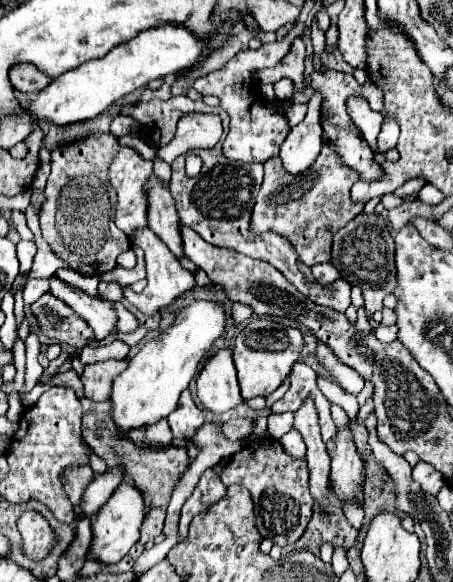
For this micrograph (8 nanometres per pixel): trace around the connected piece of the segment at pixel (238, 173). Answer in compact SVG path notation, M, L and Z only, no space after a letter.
M222 141L212 149L196 149L194 153L204 159L204 167L202 167L198 177L192 177L192 179L186 177L186 173L184 173L184 159L186 157L184 155L174 159L174 163L172 163L170 189L172 189L174 201L176 201L180 221L186 223L188 227L192 227L202 239L206 239L208 243L212 243L216 247L228 247L228 249L234 249L234 251L244 253L248 257L262 259L262 261L274 265L310 301L324 305L324 307L332 307L332 309L344 313L350 305L350 283L348 281L344 281L340 277L326 287L316 283L316 281L308 281L304 277L304 273L298 269L296 253L294 253L292 245L288 245L288 241L284 241L276 233L264 233L260 237L252 237L248 233L250 213L252 213L252 207L254 207L254 199L260 191L264 167L260 163L228 161L222 155Z

